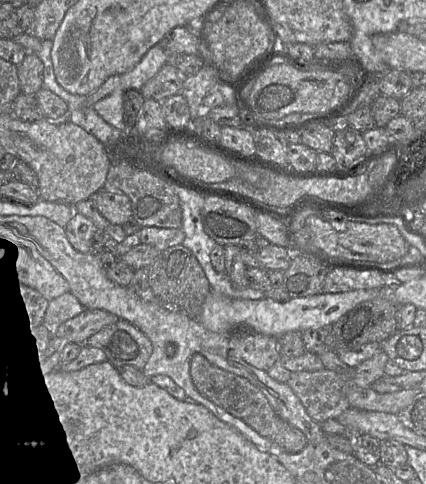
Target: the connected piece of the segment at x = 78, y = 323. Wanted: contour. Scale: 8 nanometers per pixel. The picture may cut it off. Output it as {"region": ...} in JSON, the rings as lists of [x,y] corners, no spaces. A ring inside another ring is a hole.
{"region":[[[84,310],[78,316],[69,319],[54,329],[56,341],[85,344],[102,328],[114,324],[120,318],[105,310]]]}

